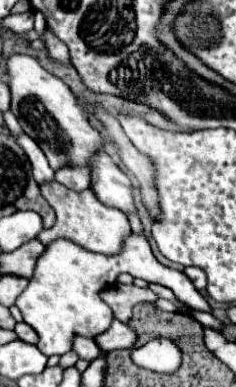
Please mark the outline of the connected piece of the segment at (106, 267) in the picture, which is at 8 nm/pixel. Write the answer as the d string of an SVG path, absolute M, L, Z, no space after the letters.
M131 234L125 240L125 246L119 254L115 256L105 256L105 254L93 254L71 240L55 240L45 248L45 254L37 260L35 274L29 280L29 286L25 292L19 294L17 298L17 308L23 314L23 320L39 334L39 344L37 348L43 350L47 356L53 354L65 354L71 350L73 340L77 336L83 338L97 338L97 334L103 334L111 322L113 322L113 312L109 306L101 302L101 292L109 286L115 284L115 278L119 274L133 274L135 278L143 278L147 282L155 282L161 286L167 286L173 290L173 294L191 310L201 310L201 312L211 312L211 306L205 296L189 282L189 278L177 270L163 266L155 256L149 246L149 242L143 236Z

